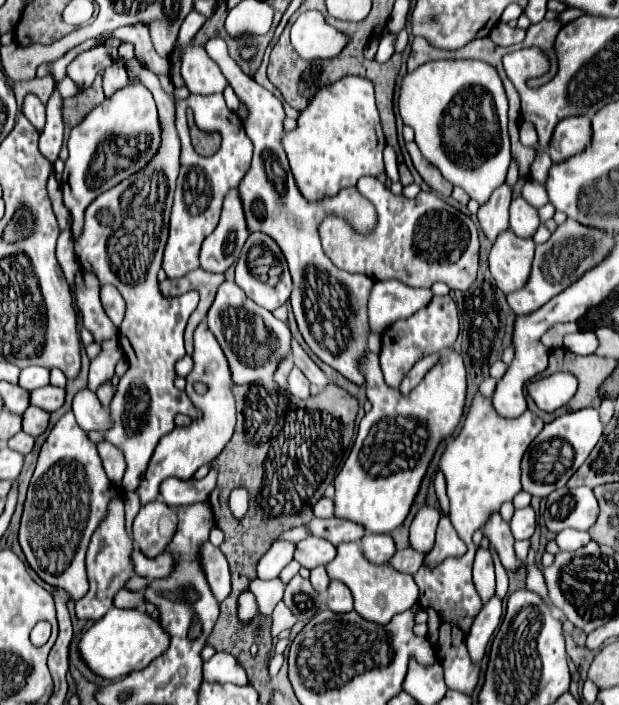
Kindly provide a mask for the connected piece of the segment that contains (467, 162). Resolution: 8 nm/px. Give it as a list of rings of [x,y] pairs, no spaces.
[[[432,60],[408,72],[400,82],[398,112],[406,126],[414,130],[414,142],[422,156],[440,170],[440,174],[466,190],[470,198],[484,204],[490,194],[506,180],[510,164],[510,138],[508,138],[508,98],[502,80],[492,64],[480,60]]]

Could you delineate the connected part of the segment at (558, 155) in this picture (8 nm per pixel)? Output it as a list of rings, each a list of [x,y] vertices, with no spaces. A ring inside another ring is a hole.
[[[570,116],[556,124],[552,140],[548,144],[548,154],[552,162],[562,162],[578,152],[582,152],[592,138],[588,116]]]

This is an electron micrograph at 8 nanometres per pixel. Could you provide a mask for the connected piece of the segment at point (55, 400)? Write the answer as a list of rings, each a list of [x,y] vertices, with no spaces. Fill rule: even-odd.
[[[44,386],[44,388],[36,388],[30,394],[30,406],[42,408],[46,412],[54,412],[64,404],[64,388],[56,388],[56,386]]]

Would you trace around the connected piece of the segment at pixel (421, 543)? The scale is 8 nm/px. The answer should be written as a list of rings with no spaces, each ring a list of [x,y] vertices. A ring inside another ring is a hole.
[[[428,504],[416,512],[410,524],[410,548],[412,550],[422,552],[422,554],[428,554],[432,550],[438,520],[440,520],[440,510]]]

